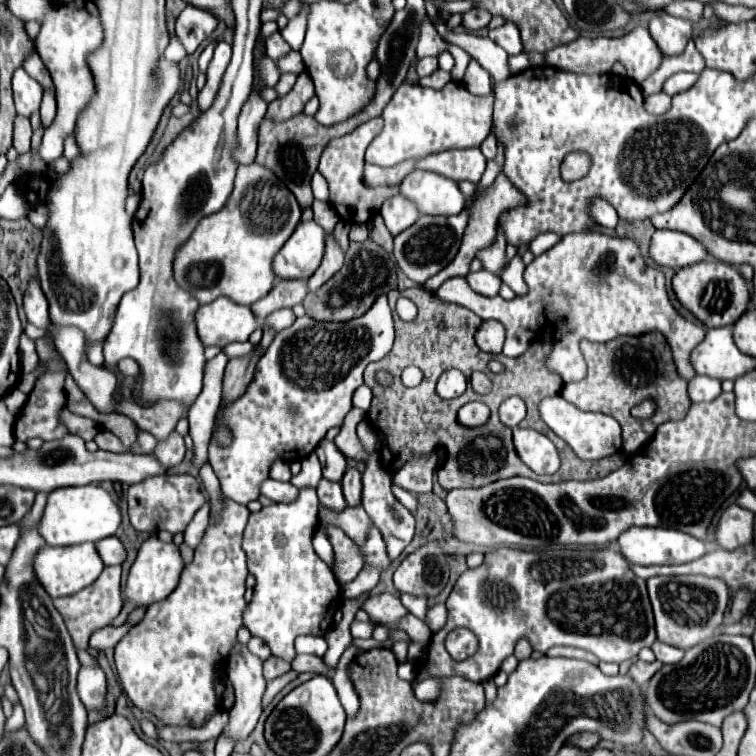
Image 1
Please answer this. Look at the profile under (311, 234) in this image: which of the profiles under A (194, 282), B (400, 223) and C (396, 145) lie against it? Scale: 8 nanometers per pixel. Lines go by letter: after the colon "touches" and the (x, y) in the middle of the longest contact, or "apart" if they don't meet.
A: touches (281, 248)
B: apart
C: apart

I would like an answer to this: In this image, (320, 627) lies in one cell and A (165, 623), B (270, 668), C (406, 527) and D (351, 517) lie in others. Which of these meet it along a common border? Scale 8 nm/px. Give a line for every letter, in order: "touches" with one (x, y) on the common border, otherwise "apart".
A: touches (242, 543)
B: touches (281, 658)
C: apart
D: touches (318, 513)

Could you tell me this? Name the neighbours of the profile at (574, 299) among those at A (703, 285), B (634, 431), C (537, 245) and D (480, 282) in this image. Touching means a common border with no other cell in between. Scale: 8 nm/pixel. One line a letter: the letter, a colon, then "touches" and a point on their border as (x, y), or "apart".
A: touches (701, 322)
B: touches (624, 335)
C: touches (549, 248)
D: touches (471, 287)

